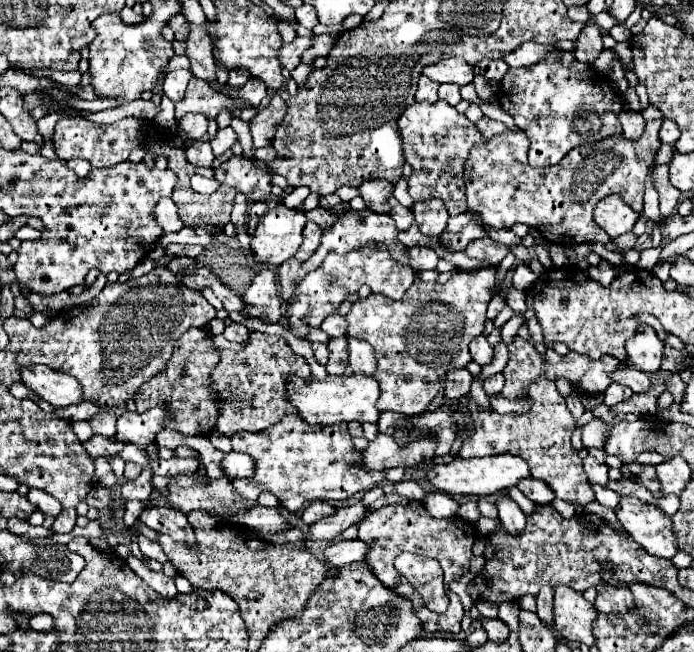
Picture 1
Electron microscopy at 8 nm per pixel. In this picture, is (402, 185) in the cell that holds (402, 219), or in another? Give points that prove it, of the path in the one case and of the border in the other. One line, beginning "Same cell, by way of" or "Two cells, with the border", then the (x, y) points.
Two cells, with the border (392, 196), (395, 197), (395, 199), (397, 199), (397, 201), (399, 201), (401, 205), (412, 208)

